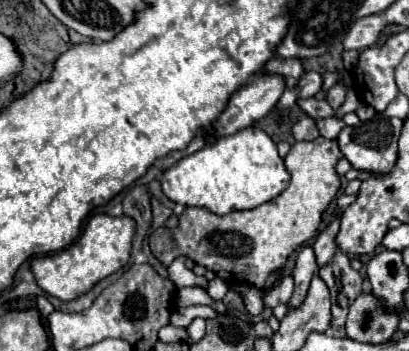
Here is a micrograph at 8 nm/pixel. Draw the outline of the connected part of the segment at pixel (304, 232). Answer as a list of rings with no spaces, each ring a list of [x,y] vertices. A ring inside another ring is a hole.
[[[324,137],[294,143],[284,159],[292,179],[288,189],[276,199],[256,209],[232,211],[228,215],[216,215],[202,207],[188,207],[180,215],[180,225],[176,229],[160,227],[150,235],[152,253],[164,265],[170,265],[178,255],[188,255],[196,265],[214,271],[226,283],[246,283],[262,289],[266,279],[286,265],[290,253],[318,233],[322,215],[340,189],[340,177],[336,173],[336,161],[340,157],[338,143]]]

